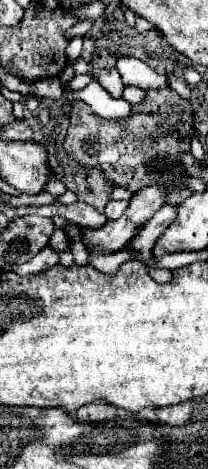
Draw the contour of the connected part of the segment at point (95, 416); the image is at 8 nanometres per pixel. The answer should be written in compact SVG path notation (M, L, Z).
M95 400L91 404L85 404L79 408L79 418L83 422L101 422L101 420L111 420L117 416L117 408L113 404L107 404L105 400Z

